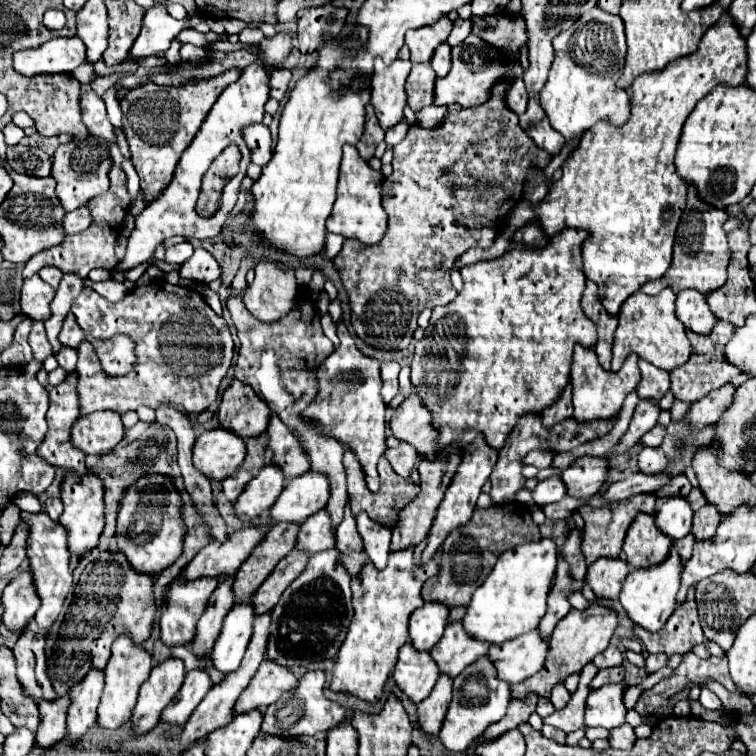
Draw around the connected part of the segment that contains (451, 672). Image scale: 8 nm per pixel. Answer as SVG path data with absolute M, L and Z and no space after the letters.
M450 623L446 625L442 639L434 645L434 649L430 649L430 657L442 675L454 679L466 665L472 665L478 661L478 657L484 657L488 653L488 647L490 645L468 637L462 629L462 623Z

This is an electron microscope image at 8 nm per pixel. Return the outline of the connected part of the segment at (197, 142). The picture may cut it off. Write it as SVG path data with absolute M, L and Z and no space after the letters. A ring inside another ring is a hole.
M250 65L242 71L240 79L232 85L228 85L224 89L224 93L218 97L218 101L214 103L212 111L208 113L206 121L202 123L200 131L196 133L194 141L190 143L190 147L184 151L178 167L176 167L176 173L174 173L174 179L172 183L164 189L164 193L160 195L160 199L156 199L154 203L150 203L138 217L136 217L136 227L128 239L128 251L124 255L124 259L116 265L116 271L130 271L134 267L138 267L140 263L146 263L156 247L160 243L164 243L166 239L170 237L196 237L196 239L212 239L216 237L222 227L224 227L224 221L226 217L230 215L230 211L234 209L238 199L238 193L240 193L240 183L242 179L246 177L246 167L250 163L250 151L246 147L246 143L242 141L242 129L246 125L254 125L254 123L262 123L262 117L264 117L264 105L268 101L268 73L262 65ZM230 143L236 143L242 151L242 161L240 161L240 173L233 177L224 188L220 200L220 209L216 211L214 217L200 217L194 209L196 205L196 199L198 199L198 193L200 193L200 179L202 175L206 173L206 169L210 167L210 163L214 161L214 157L220 155L220 151L224 147L228 147Z

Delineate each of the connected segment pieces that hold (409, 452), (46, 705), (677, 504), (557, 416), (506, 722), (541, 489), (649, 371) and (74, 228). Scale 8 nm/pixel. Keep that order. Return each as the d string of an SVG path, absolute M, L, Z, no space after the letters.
M400 443L398 447L388 449L384 455L390 461L392 469L396 469L396 473L400 477L408 477L410 475L410 469L418 463L418 453L408 443Z
M68 695L58 701L42 701L40 709L40 727L36 731L36 747L50 749L54 747L66 733L66 709L70 701Z
M670 497L656 513L658 531L670 539L682 539L692 527L692 509L684 497Z
M568 385L564 389L562 397L552 407L542 411L542 423L544 425L556 425L556 423L562 423L566 417L570 417L570 413L572 413L570 401L572 401L572 395L570 395L570 385Z
M534 693L528 695L522 701L512 699L512 703L510 703L510 707L506 711L506 717L502 721L490 725L486 729L486 733L484 733L484 739L480 739L480 741L494 741L498 735L502 735L502 733L506 733L510 729L516 729L520 723L526 723L528 717L534 713L536 703L538 703L538 697Z
M558 475L540 481L536 485L536 489L532 491L532 499L534 499L534 503L538 507L544 507L548 503L556 503L562 497L566 497L566 487L564 487L564 483L562 483L562 479Z
M640 361L638 365L640 365L640 371L642 371L642 381L636 389L638 397L640 399L654 397L654 401L660 401L670 387L670 375L664 373L662 369L656 369L648 361Z
M80 207L80 209L72 211L72 213L66 213L66 217L64 217L64 231L68 235L78 233L78 231L86 231L86 227L90 227L90 223L92 223L92 217L90 217L88 207Z

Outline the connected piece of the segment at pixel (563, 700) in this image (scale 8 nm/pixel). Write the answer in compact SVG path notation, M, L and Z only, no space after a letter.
M558 683L554 689L552 689L552 697L550 697L554 709L562 709L566 707L566 703L570 701L570 693L566 691L566 687L562 683Z

